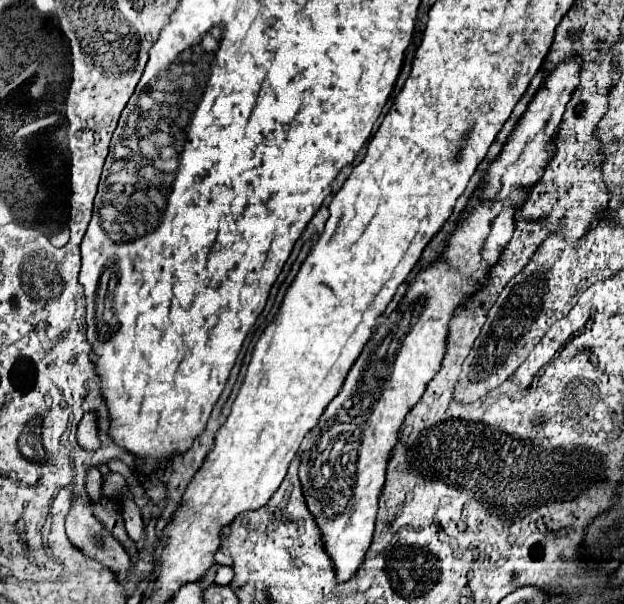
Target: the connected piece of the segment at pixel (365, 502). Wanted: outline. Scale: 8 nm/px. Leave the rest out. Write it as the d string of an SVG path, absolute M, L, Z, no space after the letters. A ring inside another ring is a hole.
M581 56L559 62L559 66L537 88L537 92L527 104L527 110L517 118L511 134L501 146L501 152L497 154L495 160L487 164L481 176L479 188L477 188L479 190L477 202L469 208L467 216L457 224L457 228L445 240L445 246L439 258L417 274L417 278L409 284L403 300L397 304L397 308L387 316L387 320L377 328L373 338L367 342L365 350L359 354L357 362L347 374L341 392L327 406L325 414L321 414L319 424L311 430L313 434L309 438L309 446L303 448L303 452L299 452L299 458L301 458L299 482L303 486L307 510L311 510L311 516L315 518L319 532L323 534L323 548L327 550L331 558L337 582L351 580L357 574L359 566L363 564L365 552L369 550L373 530L375 530L375 516L379 510L377 502L379 502L379 494L383 492L385 470L387 470L387 462L391 460L391 450L397 444L399 428L407 412L419 402L427 384L441 368L441 360L447 350L447 334L449 334L451 316L455 314L457 308L467 306L467 300L471 298L471 294L479 292L487 284L487 272L491 272L491 266L499 262L499 256L503 254L507 242L513 236L513 230L515 230L513 224L515 224L515 214L519 206L527 200L529 190L537 184L537 180L543 176L545 166L555 156L555 134L559 132L559 122L563 118L565 106L571 100L571 94L579 84L581 62L583 62Z

